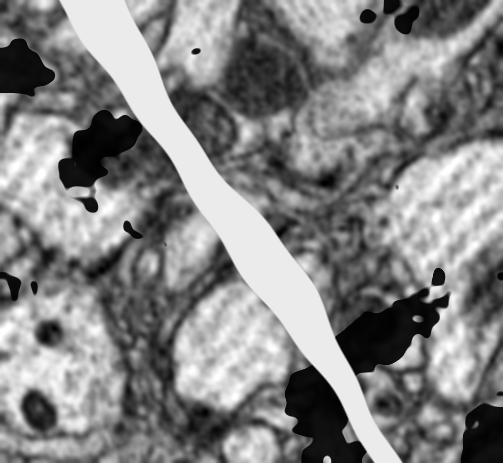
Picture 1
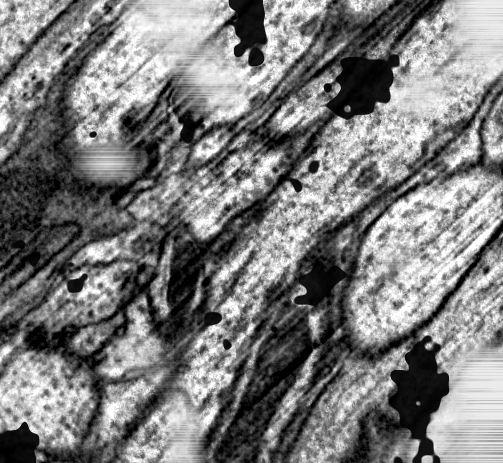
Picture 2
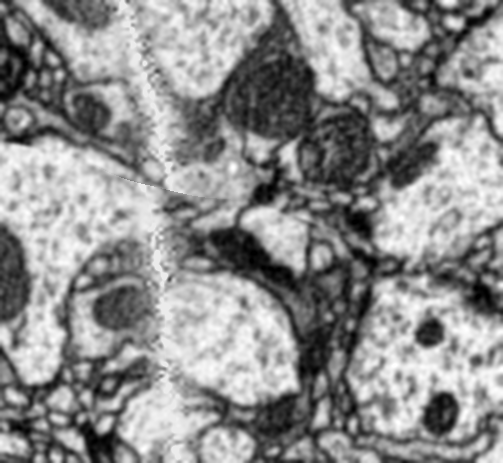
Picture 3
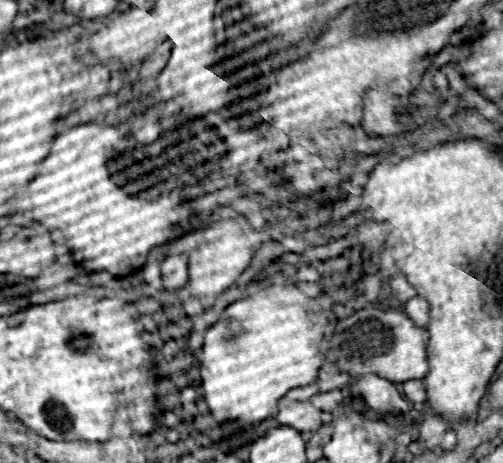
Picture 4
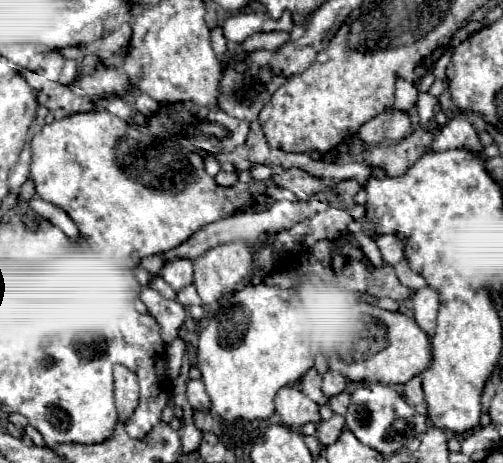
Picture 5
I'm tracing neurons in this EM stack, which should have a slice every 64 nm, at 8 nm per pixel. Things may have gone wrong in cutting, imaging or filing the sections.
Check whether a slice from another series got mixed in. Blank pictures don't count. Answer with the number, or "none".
2

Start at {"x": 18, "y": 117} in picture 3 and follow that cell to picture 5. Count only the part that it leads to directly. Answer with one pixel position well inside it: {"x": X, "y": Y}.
{"x": 457, "y": 134}

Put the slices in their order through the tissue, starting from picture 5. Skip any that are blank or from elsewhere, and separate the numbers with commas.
5, 4, 1, 3

